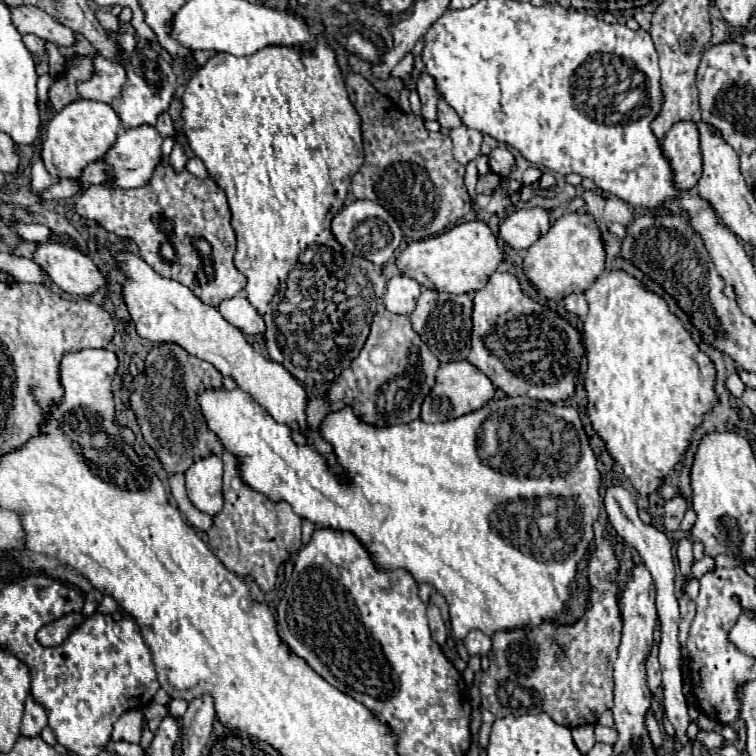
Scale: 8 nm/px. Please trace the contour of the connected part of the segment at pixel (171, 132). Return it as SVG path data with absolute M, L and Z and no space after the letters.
M163 112L163 114L159 116L157 130L159 130L159 134L161 134L163 138L167 138L167 136L175 136L175 128L173 128L173 122L171 122L171 118L169 118L167 112Z

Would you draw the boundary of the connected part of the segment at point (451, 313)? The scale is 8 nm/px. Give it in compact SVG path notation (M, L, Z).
M423 288L417 306L409 314L409 318L413 330L429 346L429 350L445 364L445 362L467 360L471 350L471 328L473 328L471 312L473 312L473 300L469 294L447 294Z

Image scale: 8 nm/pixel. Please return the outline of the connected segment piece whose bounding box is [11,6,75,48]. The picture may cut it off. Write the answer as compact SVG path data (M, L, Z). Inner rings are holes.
M25 6L25 8L11 8L13 24L21 34L35 34L47 42L53 42L55 46L73 46L75 44L75 32L57 22L47 12L41 12L39 8Z

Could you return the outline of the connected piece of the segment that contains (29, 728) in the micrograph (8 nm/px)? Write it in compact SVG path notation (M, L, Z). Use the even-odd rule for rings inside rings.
M31 696L25 702L25 714L21 722L21 734L23 736L37 736L47 726L47 712L41 704L37 704Z

